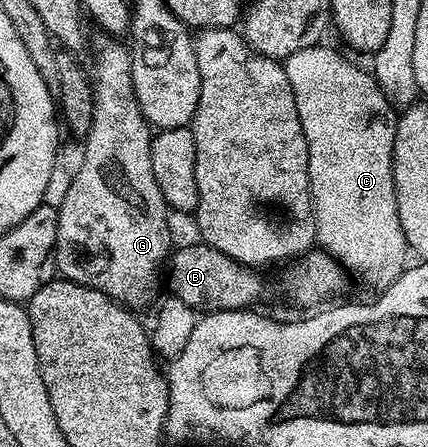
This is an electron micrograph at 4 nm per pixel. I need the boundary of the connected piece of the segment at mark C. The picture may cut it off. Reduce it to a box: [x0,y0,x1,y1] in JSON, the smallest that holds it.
[285,46,409,289]

